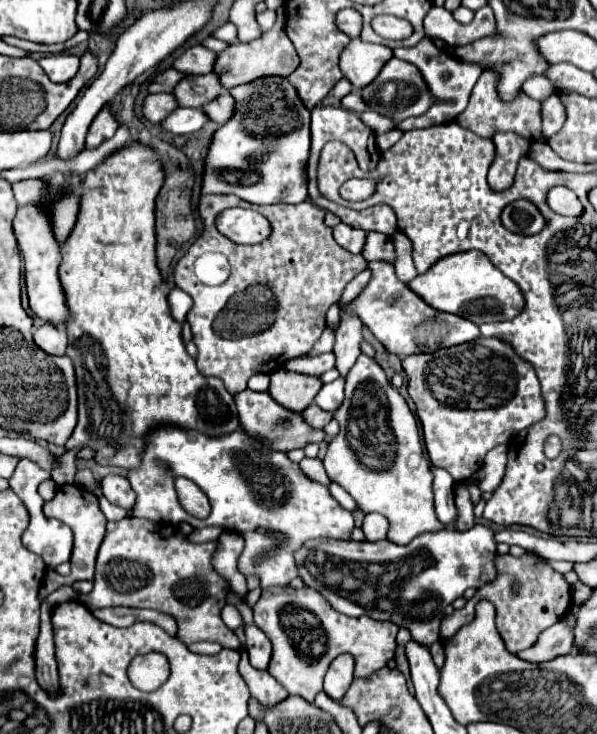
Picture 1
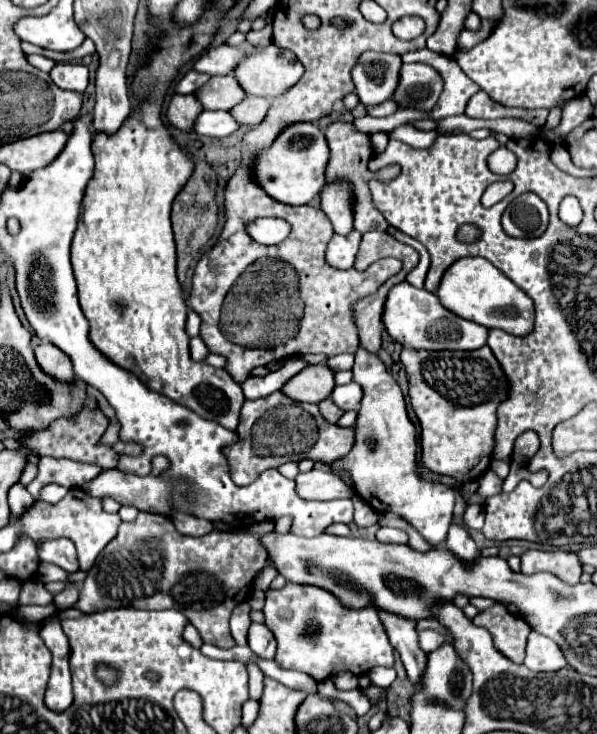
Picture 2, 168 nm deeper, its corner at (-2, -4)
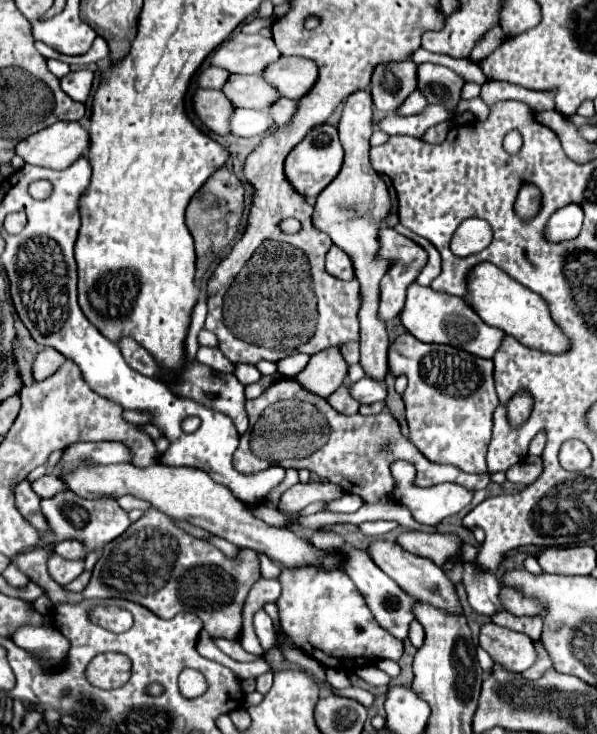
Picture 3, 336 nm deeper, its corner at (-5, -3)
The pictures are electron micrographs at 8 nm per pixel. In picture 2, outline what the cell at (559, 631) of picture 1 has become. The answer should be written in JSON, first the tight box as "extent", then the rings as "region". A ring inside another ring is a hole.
{"extent":[525,632,567,672],"region":[[[531,632],[527,638],[525,666],[533,672],[557,672],[567,666],[567,660],[553,640],[539,632]]]}

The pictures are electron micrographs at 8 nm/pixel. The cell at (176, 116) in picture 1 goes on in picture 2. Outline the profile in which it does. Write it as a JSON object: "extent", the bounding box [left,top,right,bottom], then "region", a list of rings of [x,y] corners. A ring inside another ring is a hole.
{"extent":[193,110,239,138],"region":[[[205,110],[193,128],[197,134],[203,136],[217,136],[217,138],[225,138],[231,136],[235,130],[239,130],[239,122],[233,118],[231,112],[227,110]]]}

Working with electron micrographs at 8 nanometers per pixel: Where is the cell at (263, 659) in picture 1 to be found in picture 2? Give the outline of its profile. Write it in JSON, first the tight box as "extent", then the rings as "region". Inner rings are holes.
{"extent":[249,622,275,658],"region":[[[253,622],[249,628],[249,648],[261,658],[275,658],[275,638],[265,624]]]}

